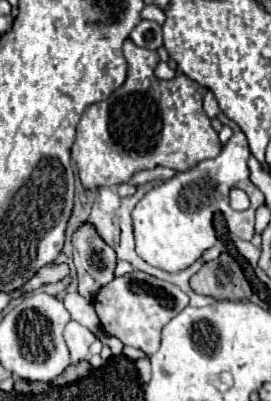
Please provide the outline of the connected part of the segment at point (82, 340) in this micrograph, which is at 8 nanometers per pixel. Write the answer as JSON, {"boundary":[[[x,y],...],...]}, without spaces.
{"boundary":[[[70,321],[64,329],[64,339],[70,349],[72,363],[78,363],[88,357],[88,347],[96,341],[96,335],[92,331],[88,331],[86,327],[82,327],[80,323]]]}

